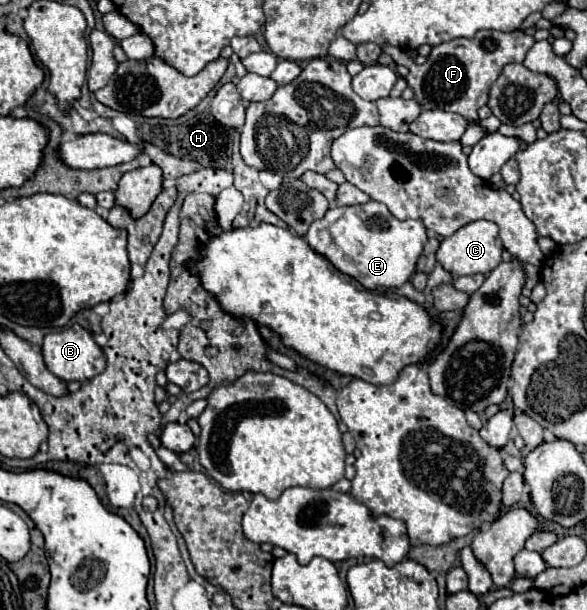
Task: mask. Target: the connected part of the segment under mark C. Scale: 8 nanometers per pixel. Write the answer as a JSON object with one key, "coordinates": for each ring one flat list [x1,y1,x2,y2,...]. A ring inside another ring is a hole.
{"coordinates":[[489,220,469,222,461,226,453,236,443,238,437,250,437,262,453,276,467,276,467,274,477,274,477,272,489,274,501,262,501,252,503,252,503,244,497,232,499,228,495,222,489,222]]}

